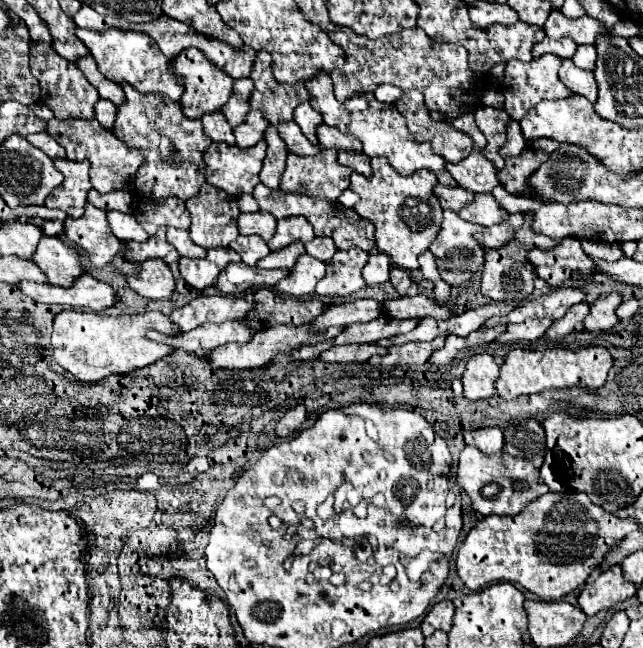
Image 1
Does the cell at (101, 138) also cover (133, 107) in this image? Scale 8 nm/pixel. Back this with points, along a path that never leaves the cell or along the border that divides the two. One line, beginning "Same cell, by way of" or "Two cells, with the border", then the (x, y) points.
Two cells, with the border (112, 130), (120, 141), (123, 141), (128, 147), (136, 148), (144, 155), (145, 163), (140, 165), (139, 171), (136, 173), (134, 191)

